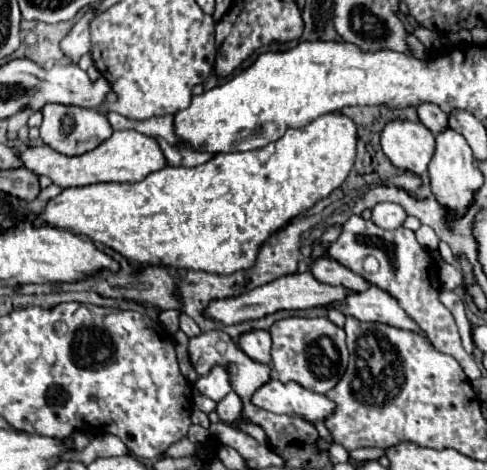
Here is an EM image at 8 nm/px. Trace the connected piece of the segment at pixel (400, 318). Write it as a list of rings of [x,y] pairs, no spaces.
[[[369,286],[365,292],[353,292],[349,294],[349,298],[345,298],[345,306],[327,306],[327,310],[331,308],[361,322],[383,322],[389,326],[423,334],[419,326],[399,308],[397,300],[393,300],[387,292],[379,290],[377,286]]]

